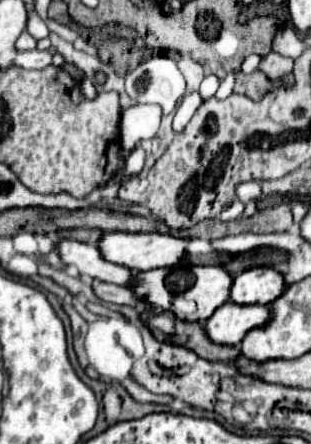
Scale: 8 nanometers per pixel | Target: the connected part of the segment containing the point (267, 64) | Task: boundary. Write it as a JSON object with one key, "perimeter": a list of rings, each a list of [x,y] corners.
{"perimeter":[[[270,52],[268,56],[262,58],[260,70],[266,72],[270,78],[280,78],[280,76],[284,76],[284,62],[286,62],[284,56],[280,56],[276,52]]]}

